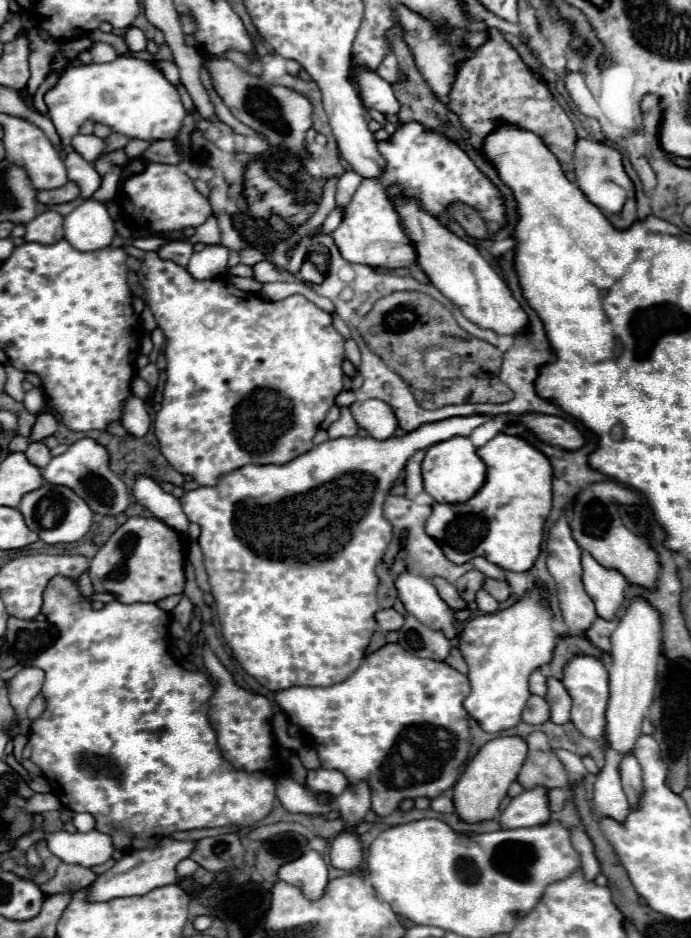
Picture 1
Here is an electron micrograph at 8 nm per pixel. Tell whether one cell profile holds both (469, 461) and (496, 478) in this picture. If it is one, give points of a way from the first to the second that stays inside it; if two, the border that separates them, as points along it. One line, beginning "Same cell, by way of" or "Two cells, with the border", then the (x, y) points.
Two cells, with the border (433, 501), (438, 503), (466, 502), (483, 486), (486, 480), (486, 466), (483, 460), (479, 458), (476, 448)

